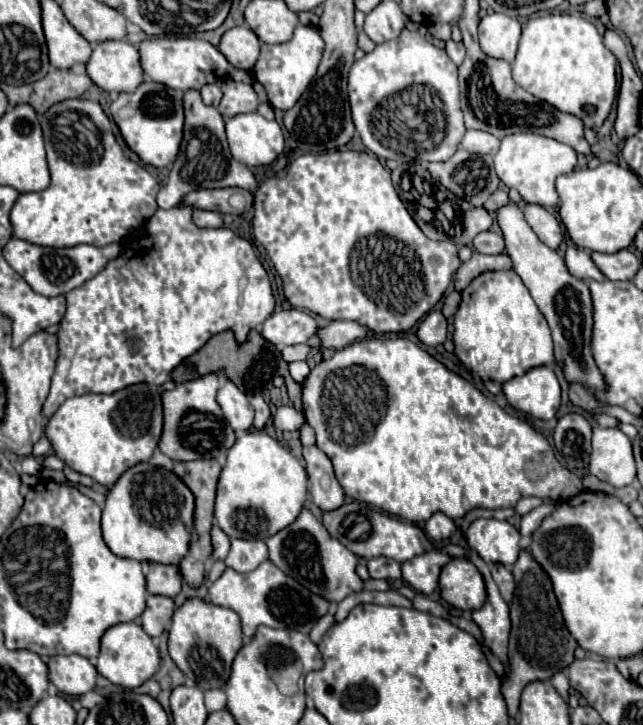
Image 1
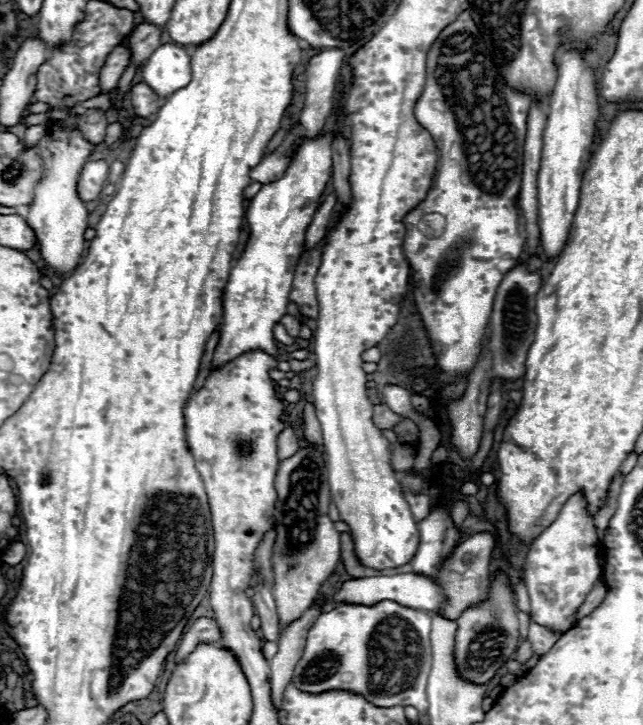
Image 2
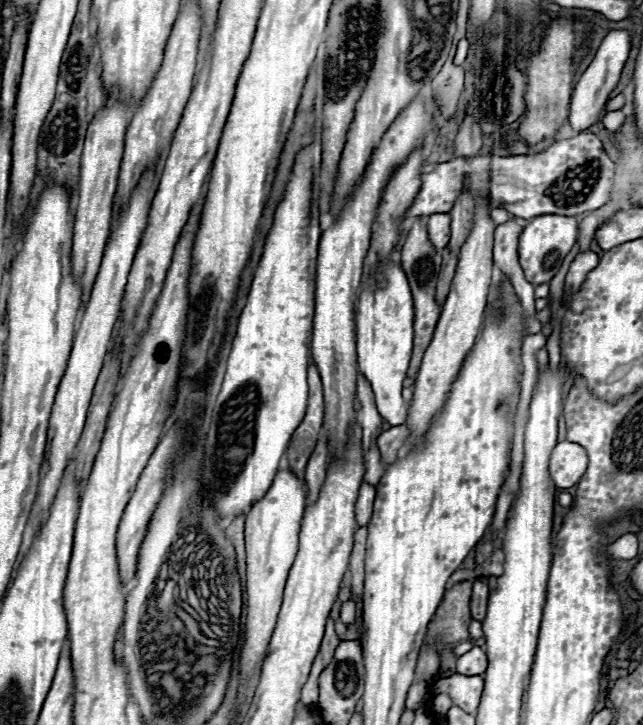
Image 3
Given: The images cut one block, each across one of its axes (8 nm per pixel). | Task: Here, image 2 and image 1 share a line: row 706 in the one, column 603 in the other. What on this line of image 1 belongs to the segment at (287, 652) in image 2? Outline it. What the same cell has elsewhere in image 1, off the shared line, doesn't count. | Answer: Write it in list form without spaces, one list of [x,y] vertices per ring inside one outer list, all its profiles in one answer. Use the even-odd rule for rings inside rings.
[[[568,246],[566,250],[566,268],[572,276],[588,282],[588,280],[596,280],[602,282],[604,274],[598,270],[598,266],[592,262],[590,252],[586,248],[576,248],[576,246]]]

